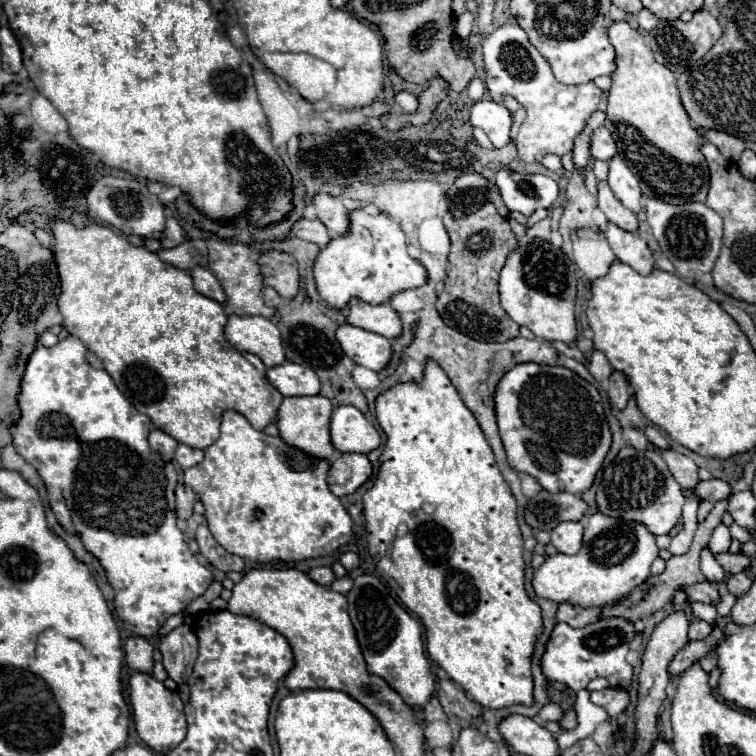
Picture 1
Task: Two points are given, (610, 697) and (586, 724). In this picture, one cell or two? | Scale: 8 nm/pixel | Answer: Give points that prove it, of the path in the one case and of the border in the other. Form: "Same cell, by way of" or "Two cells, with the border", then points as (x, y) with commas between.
Two cells, with the border (590, 691), (591, 702), (593, 702), (593, 704), (596, 704), (597, 706), (602, 706), (609, 713), (610, 720)

